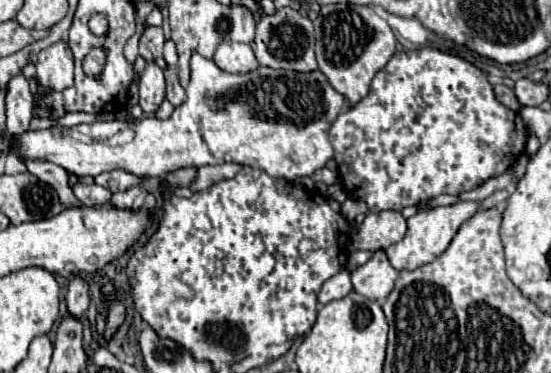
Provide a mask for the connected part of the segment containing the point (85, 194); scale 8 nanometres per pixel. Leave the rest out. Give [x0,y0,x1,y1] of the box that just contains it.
[75,185,111,207]

